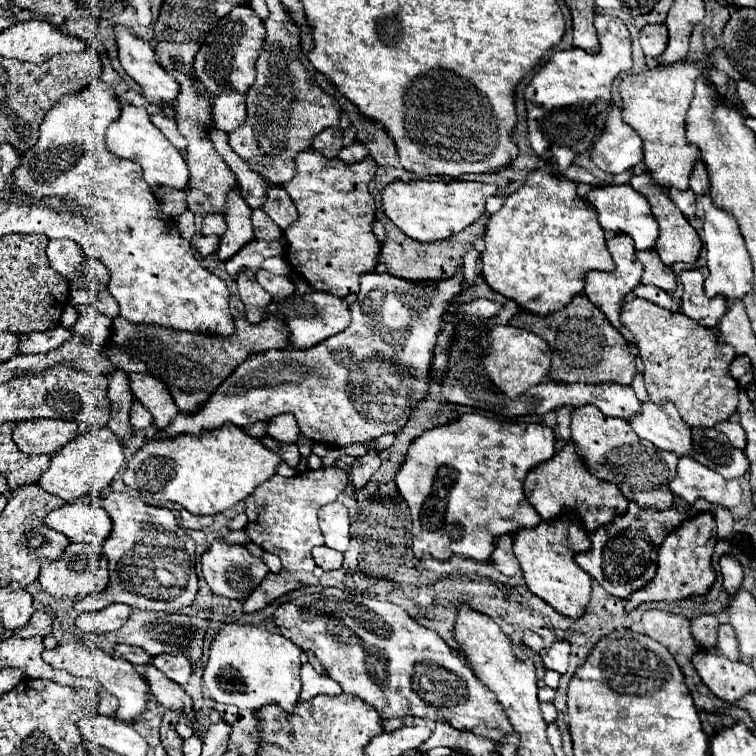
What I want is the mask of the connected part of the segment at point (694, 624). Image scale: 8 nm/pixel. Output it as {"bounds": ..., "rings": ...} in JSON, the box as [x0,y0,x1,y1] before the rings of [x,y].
{"bounds":[689,614,719,648],"rings":[[[703,614],[703,616],[691,618],[691,622],[689,622],[689,628],[693,632],[691,636],[693,636],[693,640],[697,640],[697,644],[701,648],[713,648],[715,646],[717,626],[719,626],[719,620],[713,614]]]}

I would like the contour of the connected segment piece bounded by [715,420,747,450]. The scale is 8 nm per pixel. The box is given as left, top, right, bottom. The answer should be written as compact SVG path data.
M737 420L721 422L721 424L717 424L715 428L717 428L717 430L721 430L721 432L729 438L729 442L731 442L735 448L739 448L739 450L743 450L743 448L745 448L745 444L747 444L747 436L745 436L743 426L741 426Z

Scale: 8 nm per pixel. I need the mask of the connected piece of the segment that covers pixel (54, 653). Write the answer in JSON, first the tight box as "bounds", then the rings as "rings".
{"bounds":[43,642,151,724],"rings":[[[67,642],[67,644],[55,646],[53,650],[45,650],[43,660],[49,666],[67,670],[73,676],[95,678],[97,682],[101,682],[101,686],[119,700],[119,708],[117,708],[117,720],[119,722],[137,724],[137,722],[143,720],[143,714],[147,710],[151,692],[149,692],[147,680],[143,678],[143,674],[131,662],[125,662],[121,658],[111,658],[109,654],[105,654],[101,650],[89,650],[83,642]]]}

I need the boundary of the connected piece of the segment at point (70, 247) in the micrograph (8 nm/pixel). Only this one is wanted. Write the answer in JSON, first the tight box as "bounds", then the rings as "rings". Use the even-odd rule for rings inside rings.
{"bounds":[47,240,87,290],"rings":[[[49,240],[47,246],[47,258],[53,266],[53,270],[57,270],[61,276],[65,276],[71,284],[73,290],[81,288],[79,284],[75,284],[75,276],[79,274],[79,266],[87,260],[83,250],[77,246],[77,242],[73,240]]]}

